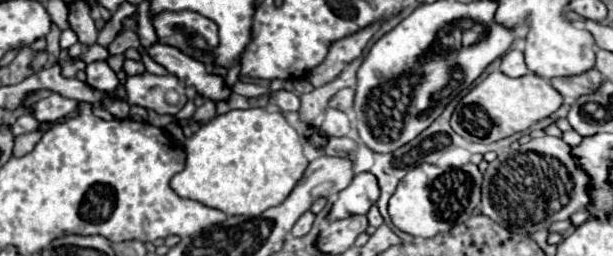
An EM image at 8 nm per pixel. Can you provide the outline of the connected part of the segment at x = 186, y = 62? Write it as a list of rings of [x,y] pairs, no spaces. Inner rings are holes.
[[[153,44],[147,54],[167,68],[167,72],[175,74],[187,88],[195,88],[203,98],[211,98],[213,102],[229,100],[231,96],[231,86],[223,76],[211,74],[205,70],[205,64],[183,54],[181,50],[167,46],[167,44]]]

